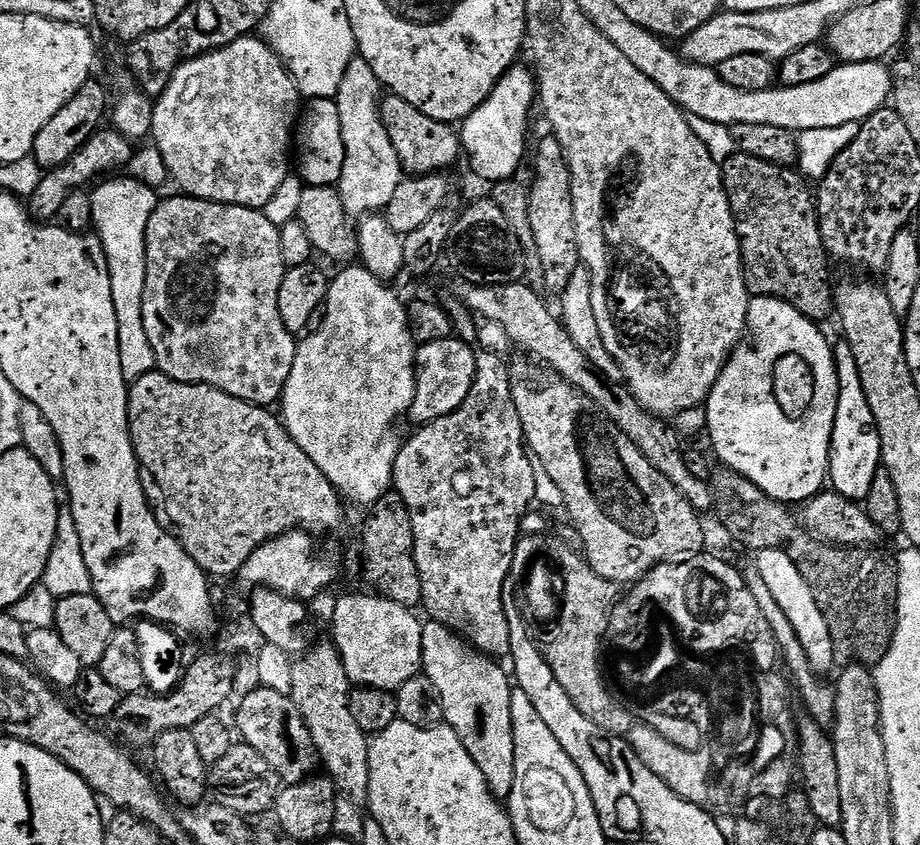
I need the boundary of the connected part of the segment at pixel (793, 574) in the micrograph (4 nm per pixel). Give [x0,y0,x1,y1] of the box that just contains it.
[754,548,837,674]

